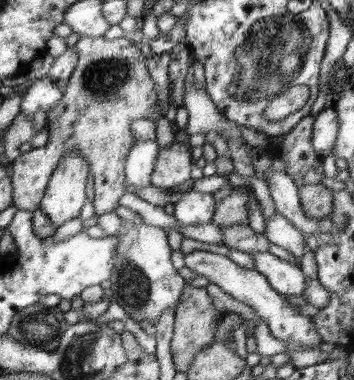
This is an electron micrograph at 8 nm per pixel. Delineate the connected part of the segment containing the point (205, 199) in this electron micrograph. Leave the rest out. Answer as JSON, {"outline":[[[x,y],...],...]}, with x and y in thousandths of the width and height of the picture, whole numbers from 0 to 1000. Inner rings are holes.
{"outline":[[[562,503],[523,505],[517,518],[492,539],[483,582],[508,592],[568,592],[599,587],[607,566],[610,534],[596,508]]]}

